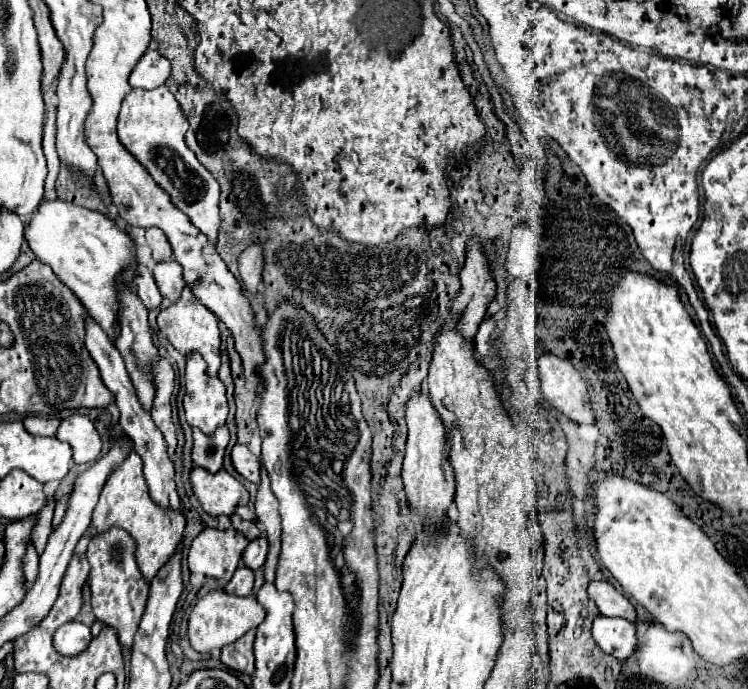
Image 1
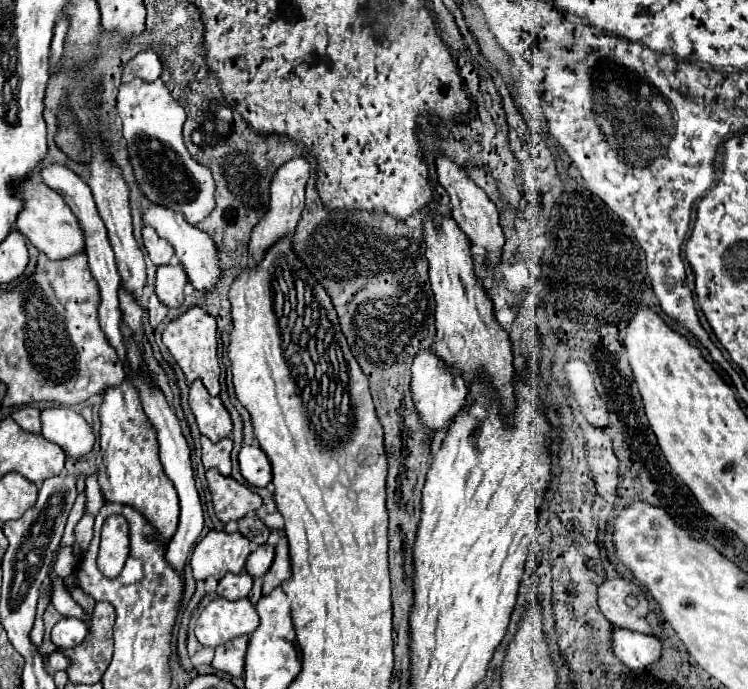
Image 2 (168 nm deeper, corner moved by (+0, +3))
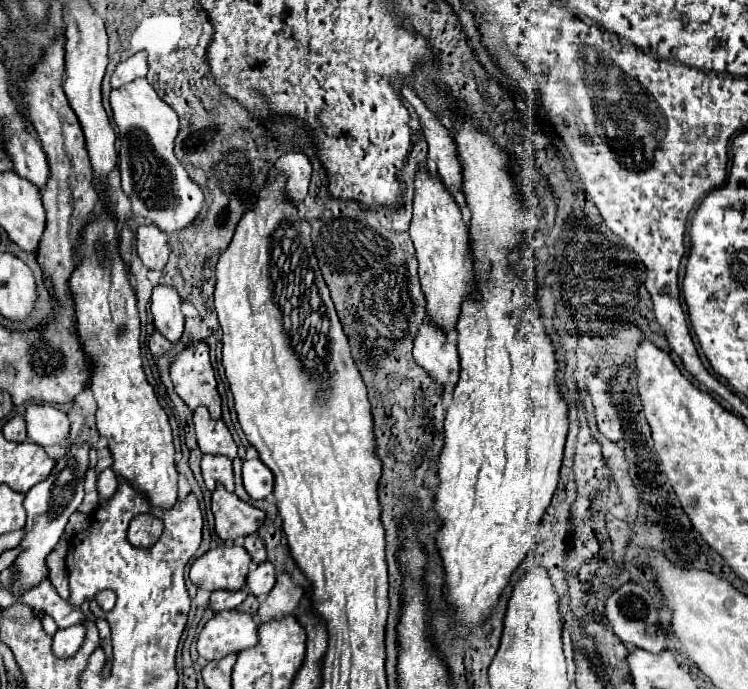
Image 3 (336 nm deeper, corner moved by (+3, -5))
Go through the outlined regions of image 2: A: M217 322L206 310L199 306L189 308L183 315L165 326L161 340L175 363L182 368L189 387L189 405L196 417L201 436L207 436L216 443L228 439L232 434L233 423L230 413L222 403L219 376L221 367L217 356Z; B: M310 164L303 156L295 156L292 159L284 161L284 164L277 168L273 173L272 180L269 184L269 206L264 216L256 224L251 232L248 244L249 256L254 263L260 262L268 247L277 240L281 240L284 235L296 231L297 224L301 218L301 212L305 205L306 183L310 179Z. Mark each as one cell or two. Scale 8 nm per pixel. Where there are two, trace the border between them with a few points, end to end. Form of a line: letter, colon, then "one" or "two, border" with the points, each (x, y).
A: two, border (188, 386), (195, 380), (198, 380), (210, 395), (218, 396)
B: one

